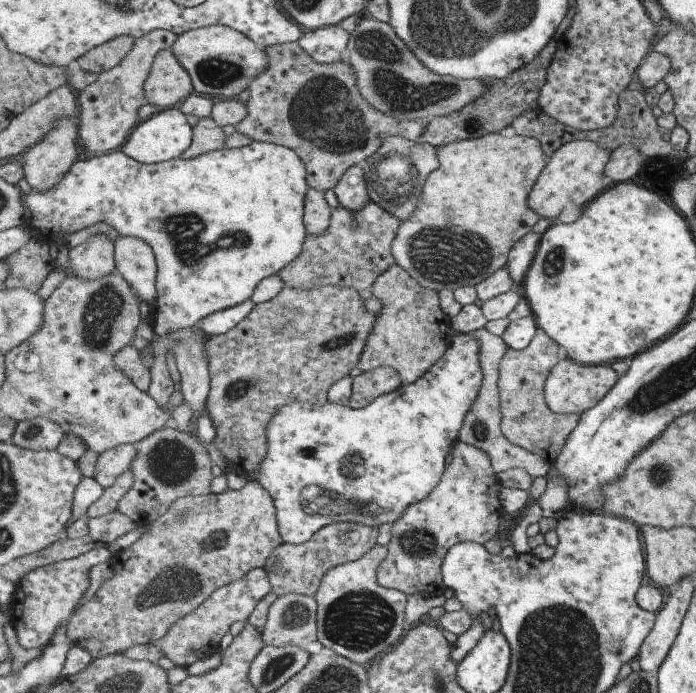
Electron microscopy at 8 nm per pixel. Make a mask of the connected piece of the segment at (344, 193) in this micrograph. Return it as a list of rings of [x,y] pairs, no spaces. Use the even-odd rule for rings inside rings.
[[[362,164],[349,168],[337,186],[332,188],[339,202],[350,212],[362,211],[362,208],[369,204],[368,183],[365,182],[365,171]]]

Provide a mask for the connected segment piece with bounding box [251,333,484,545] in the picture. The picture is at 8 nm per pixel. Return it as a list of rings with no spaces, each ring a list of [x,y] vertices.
[[[470,333],[452,335],[449,347],[442,356],[442,359],[435,363],[425,374],[414,383],[403,384],[397,391],[378,396],[371,404],[360,409],[354,409],[350,405],[338,405],[327,403],[323,406],[309,401],[297,401],[281,407],[268,424],[268,453],[262,468],[251,474],[253,481],[261,483],[274,497],[274,503],[278,511],[278,527],[282,536],[283,544],[304,545],[309,542],[316,532],[335,522],[351,521],[360,525],[367,525],[377,529],[383,524],[395,524],[406,510],[414,504],[425,500],[435,490],[446,474],[447,456],[453,452],[454,446],[460,440],[462,426],[466,422],[466,416],[474,408],[474,404],[481,396],[484,385],[484,374],[482,369],[482,342],[478,336]]]

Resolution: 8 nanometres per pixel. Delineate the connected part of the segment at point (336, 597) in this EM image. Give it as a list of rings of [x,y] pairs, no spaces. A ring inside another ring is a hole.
[[[376,544],[365,556],[343,563],[327,571],[321,580],[315,598],[318,600],[318,640],[353,662],[368,666],[379,655],[389,652],[399,644],[409,626],[406,620],[406,604],[409,595],[378,583],[378,568],[389,555],[388,545]]]

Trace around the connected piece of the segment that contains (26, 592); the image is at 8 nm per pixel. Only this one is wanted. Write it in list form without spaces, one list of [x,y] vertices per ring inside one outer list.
[[[102,546],[71,560],[39,566],[28,572],[16,587],[15,600],[11,605],[11,622],[17,632],[18,642],[23,648],[49,647],[57,630],[69,623],[70,618],[83,600],[85,592],[91,588],[91,568],[109,562],[113,556],[111,547]]]

